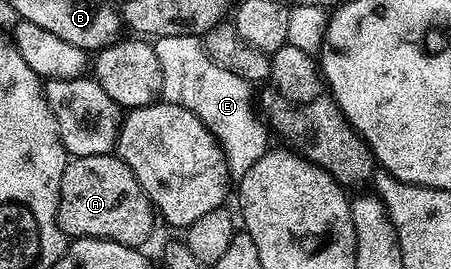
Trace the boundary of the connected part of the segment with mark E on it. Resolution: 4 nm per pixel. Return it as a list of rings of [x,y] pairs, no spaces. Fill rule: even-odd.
[[[200,36],[162,37],[154,47],[162,66],[163,99],[197,116],[220,144],[229,177],[244,176],[270,150],[270,128],[254,103],[253,85],[212,61]]]

